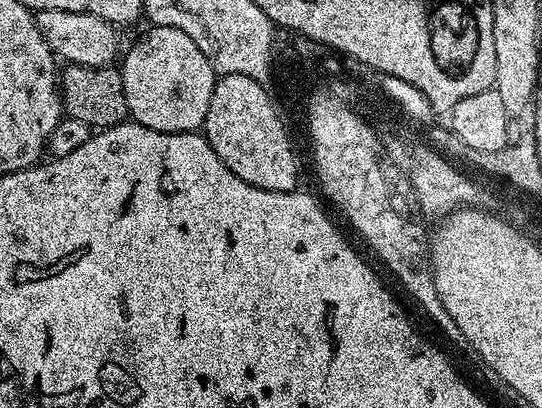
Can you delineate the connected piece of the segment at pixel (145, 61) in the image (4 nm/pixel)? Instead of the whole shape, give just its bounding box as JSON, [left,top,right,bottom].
[119,25,217,133]

